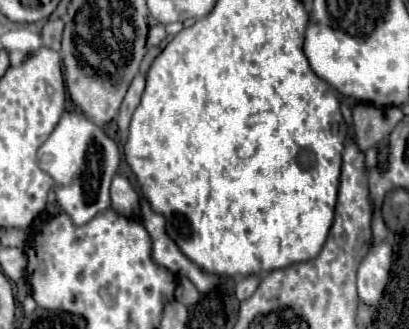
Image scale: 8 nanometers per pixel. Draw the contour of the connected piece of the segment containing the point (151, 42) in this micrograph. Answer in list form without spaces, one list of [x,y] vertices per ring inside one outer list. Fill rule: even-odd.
[[[154,24],[148,32],[148,46],[158,46],[162,40],[166,38],[166,32],[164,32],[164,26],[162,24]]]

